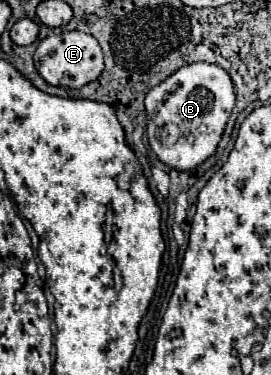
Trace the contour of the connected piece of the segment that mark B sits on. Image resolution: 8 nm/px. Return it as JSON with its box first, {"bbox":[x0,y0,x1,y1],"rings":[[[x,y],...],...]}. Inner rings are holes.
{"bbox":[145,65,233,171],"rings":[[[185,65],[177,69],[171,77],[167,77],[163,83],[153,87],[145,97],[149,145],[165,165],[175,167],[179,171],[195,169],[217,151],[233,107],[233,83],[219,65]]]}

